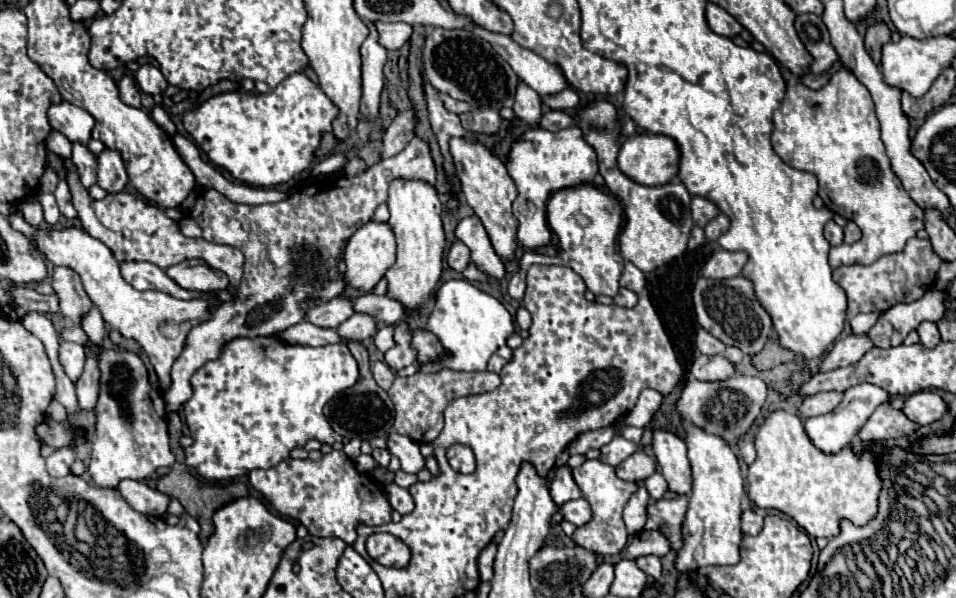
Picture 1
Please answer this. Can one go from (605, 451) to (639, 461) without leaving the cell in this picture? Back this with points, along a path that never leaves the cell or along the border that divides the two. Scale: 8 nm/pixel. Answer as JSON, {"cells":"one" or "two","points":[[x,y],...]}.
{"cells":"two","points":[[615,469],[618,464],[621,464],[628,456],[637,452],[640,448]]}

